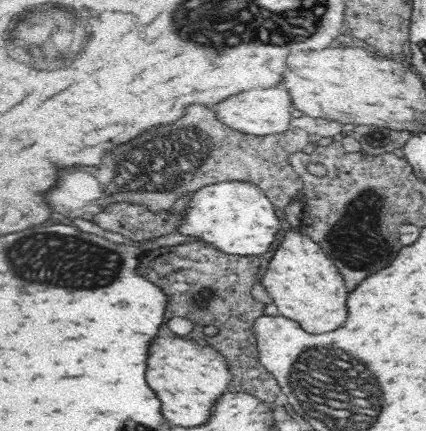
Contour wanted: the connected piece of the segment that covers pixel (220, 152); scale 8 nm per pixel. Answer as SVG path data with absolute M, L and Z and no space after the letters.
M196 106L192 108L192 112L188 112L188 116L184 116L182 122L156 128L156 132L148 132L148 136L140 136L140 140L134 140L130 148L120 148L120 152L112 156L112 160L116 160L116 168L120 168L118 174L114 172L114 178L112 178L112 164L108 164L108 168L100 168L100 172L94 174L94 176L100 176L100 180L96 180L94 176L80 176L80 184L84 184L84 188L80 188L80 204L88 204L92 196L100 196L100 188L103 186L103 196L108 200L136 202L148 205L152 211L161 211L176 205L178 198L189 192L194 193L208 184L248 180L248 182L260 185L268 195L268 200L284 210L293 199L300 198L300 193L304 188L300 172L296 172L296 167L292 165L292 156L296 152L304 153L304 148L308 144L310 144L310 134L304 129L294 127L284 135L246 134L220 122L220 118L216 116L212 108Z

